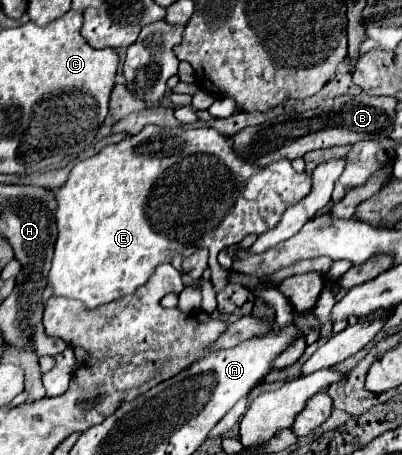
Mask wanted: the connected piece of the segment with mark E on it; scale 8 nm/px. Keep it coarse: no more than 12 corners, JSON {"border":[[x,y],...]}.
{"border":[[147,125],[57,189],[53,295],[89,309],[311,191],[217,129]]}

